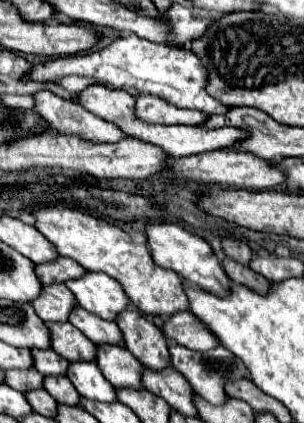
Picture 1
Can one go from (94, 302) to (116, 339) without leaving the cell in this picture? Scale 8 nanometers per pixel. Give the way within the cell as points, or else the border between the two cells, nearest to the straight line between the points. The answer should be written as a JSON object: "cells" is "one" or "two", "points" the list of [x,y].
{"cells":"two","points":[[79,306],[82,309],[86,309],[86,311],[89,311],[90,313],[97,315],[98,317],[100,317],[100,319],[116,322]]}

